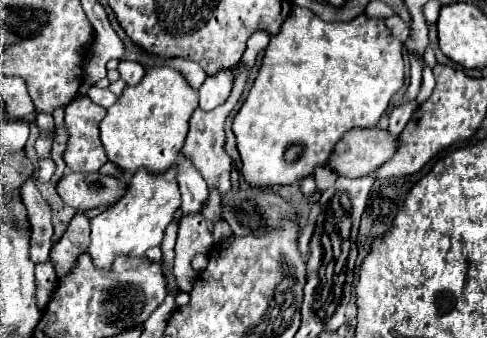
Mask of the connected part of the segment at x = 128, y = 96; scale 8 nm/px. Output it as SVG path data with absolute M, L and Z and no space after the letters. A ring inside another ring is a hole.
M146 68L144 80L136 88L126 88L100 122L100 140L108 160L122 172L128 172L128 176L140 168L146 168L152 174L168 172L176 166L186 142L188 120L196 106L196 90L188 86L182 74L172 68Z

